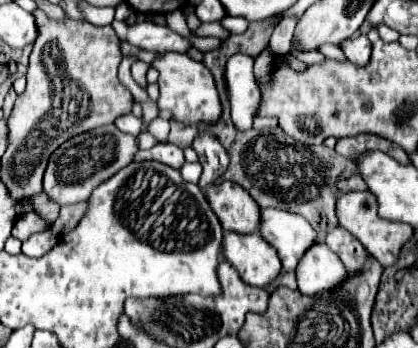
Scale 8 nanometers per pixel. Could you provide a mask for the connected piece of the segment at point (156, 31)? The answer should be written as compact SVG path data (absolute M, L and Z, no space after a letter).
M113 21L115 33L119 39L145 49L145 51L153 51L153 53L167 53L167 51L187 51L191 47L191 43L177 35L175 31L171 31L165 25L155 25L149 21L143 23L127 23L127 21Z

